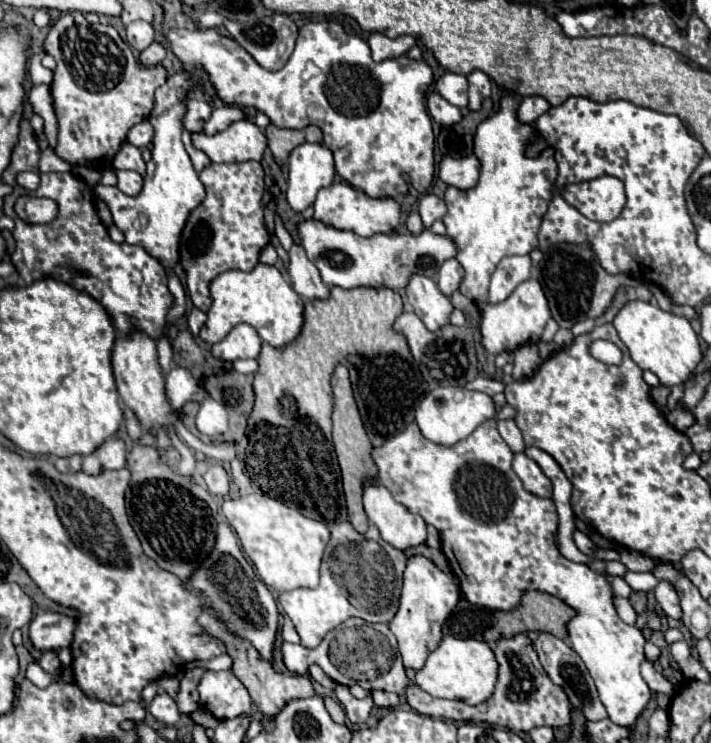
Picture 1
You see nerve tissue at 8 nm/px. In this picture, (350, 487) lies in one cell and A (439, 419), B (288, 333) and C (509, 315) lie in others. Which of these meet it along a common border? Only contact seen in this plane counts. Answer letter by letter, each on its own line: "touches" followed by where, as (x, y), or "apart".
A: apart
B: apart
C: apart

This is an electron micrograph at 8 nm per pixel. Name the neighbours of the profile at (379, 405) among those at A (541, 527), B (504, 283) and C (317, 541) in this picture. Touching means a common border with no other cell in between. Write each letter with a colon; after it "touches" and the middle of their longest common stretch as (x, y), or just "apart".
A: touches (393, 436)
B: apart
C: touches (295, 508)

